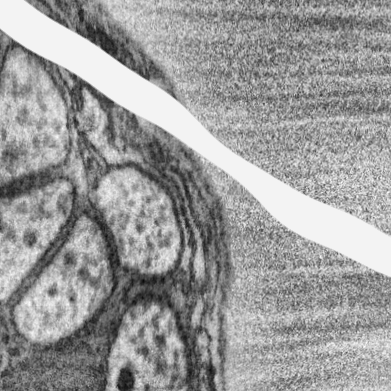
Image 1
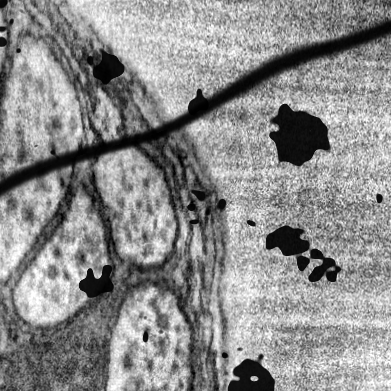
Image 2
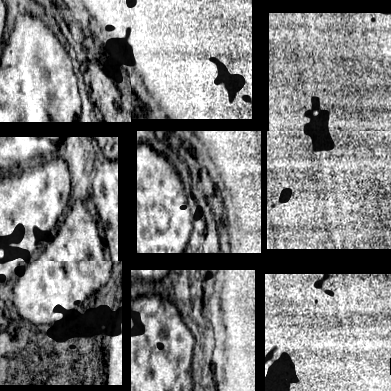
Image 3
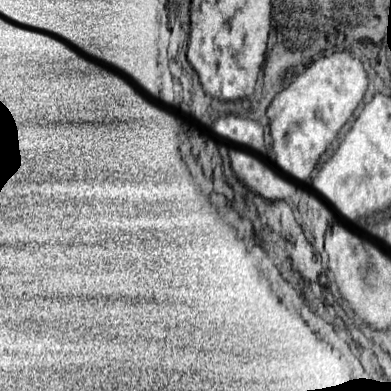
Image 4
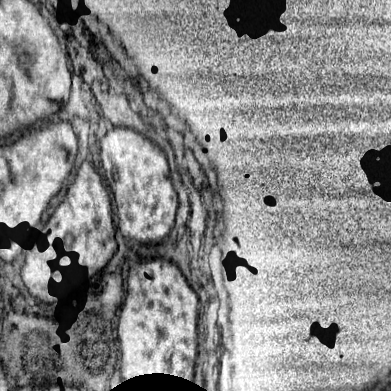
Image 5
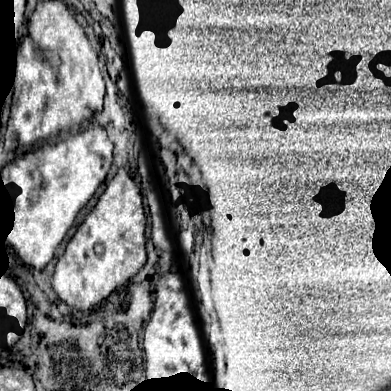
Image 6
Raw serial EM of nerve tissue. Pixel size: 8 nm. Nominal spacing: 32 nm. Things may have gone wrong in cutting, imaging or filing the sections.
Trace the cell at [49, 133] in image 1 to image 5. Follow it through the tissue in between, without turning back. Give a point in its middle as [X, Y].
[24, 70]

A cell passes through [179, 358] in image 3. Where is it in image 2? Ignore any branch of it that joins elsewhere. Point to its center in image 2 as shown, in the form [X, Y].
[147, 388]

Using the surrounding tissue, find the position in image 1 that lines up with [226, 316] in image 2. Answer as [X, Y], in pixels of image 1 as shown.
[224, 336]

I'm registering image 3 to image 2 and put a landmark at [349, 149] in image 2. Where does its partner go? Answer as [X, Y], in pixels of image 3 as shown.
[363, 146]

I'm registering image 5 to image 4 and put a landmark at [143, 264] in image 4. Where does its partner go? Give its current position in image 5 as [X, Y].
[246, 66]

